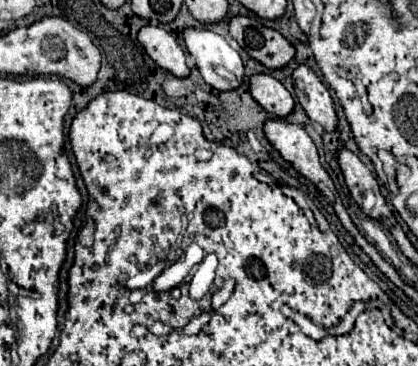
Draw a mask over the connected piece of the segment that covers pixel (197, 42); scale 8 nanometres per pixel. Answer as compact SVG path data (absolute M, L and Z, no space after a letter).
M191 28L183 30L187 52L195 58L203 80L217 90L235 90L243 80L243 62L237 50L213 30Z

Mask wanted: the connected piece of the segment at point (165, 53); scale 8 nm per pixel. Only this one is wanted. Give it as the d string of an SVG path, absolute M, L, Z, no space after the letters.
M143 26L137 32L137 40L143 44L145 52L167 72L173 76L189 76L189 66L185 62L183 48L175 42L173 34L163 30L161 26Z

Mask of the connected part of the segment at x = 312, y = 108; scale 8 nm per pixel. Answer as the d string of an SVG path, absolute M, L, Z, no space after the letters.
M299 64L293 70L291 78L293 78L295 96L303 106L303 110L307 112L307 116L327 132L337 130L337 114L333 108L331 94L325 88L325 84L317 78L317 74L309 66Z

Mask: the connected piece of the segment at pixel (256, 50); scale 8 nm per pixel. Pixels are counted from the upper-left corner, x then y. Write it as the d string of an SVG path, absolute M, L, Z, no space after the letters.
M233 16L229 34L257 62L267 68L283 68L295 56L295 48L273 28L263 26L257 18Z

